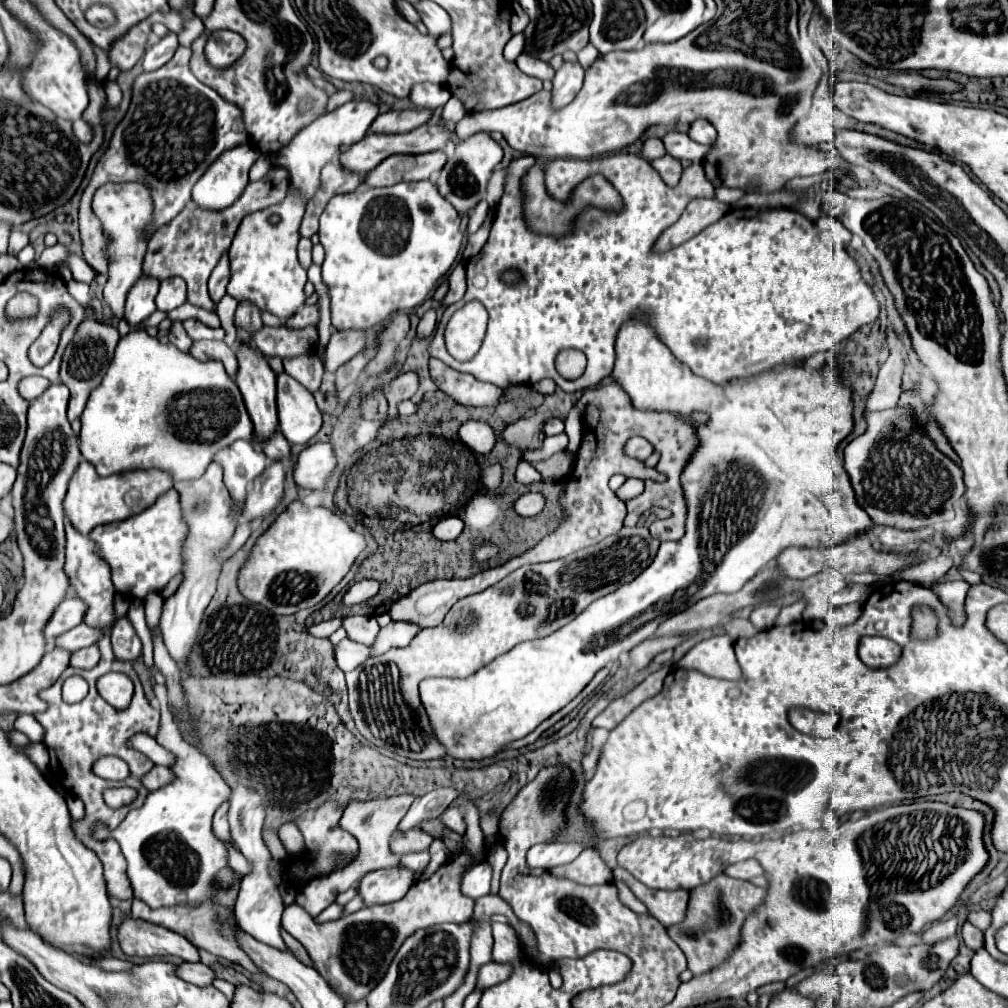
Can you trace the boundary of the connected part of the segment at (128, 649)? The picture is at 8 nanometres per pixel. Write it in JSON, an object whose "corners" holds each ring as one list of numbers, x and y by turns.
{"corners":[[122,617,116,621,116,627,112,629,110,639,112,639,116,659,134,663,142,655,142,643,140,643,132,623,128,621,128,617]]}

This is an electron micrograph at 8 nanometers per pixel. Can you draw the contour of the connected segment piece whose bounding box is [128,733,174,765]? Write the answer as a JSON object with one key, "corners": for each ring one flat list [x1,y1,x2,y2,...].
{"corners":[[136,733,136,735,130,739,128,747,140,751,140,753,146,755,148,759,152,759,156,765,172,765,172,761,174,761,172,755,166,753,166,749,162,749,162,747,156,743,156,739,150,737,150,735,146,735,146,733]]}

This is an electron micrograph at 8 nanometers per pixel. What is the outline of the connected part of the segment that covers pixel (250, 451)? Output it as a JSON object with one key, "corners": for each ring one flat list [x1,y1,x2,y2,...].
{"corners":[[236,441,232,447,218,451,214,461,224,467,224,483,236,501,234,513,238,515,242,513,248,485,266,467,266,455,262,451,258,453,250,441]]}

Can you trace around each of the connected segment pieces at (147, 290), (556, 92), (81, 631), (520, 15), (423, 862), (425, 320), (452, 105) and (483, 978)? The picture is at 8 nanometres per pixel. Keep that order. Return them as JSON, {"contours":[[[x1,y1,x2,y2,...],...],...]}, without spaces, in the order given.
{"contours":[[[138,279,138,283,130,289,126,299,126,321,130,327,138,327,144,319,148,319,154,311,154,297,158,293,158,281,156,279]],[[564,63,562,69,556,71,552,83,552,109,562,109,578,95,584,83,584,69,580,67,580,63]],[[80,623,72,631,60,635,56,639,56,645,64,647,68,651,78,651,82,647,96,645,100,641,100,635,104,635,104,629,100,629,100,627,88,627,86,623]],[[516,7,512,15,512,35,522,33,526,25,528,25,528,15,522,11,522,7]],[[420,851,420,853,408,853,408,855,402,855,400,857,400,865,406,867,406,869,412,869,412,871,422,871,430,861,430,855,428,851]],[[430,311,430,313,426,313,426,315,420,319,420,325,418,325,418,337,420,337,420,339,430,337,432,331,434,331,434,325,436,325,436,313]],[[452,97,442,109,442,119,448,121,448,123,458,123,466,113,468,113,468,109,464,107,464,103,460,99]],[[488,963,488,965,482,965,480,967,480,973,478,973,478,989,488,989,488,987,494,987,494,985,500,985,504,983,508,977,512,975,512,965,506,965,506,963]]]}

